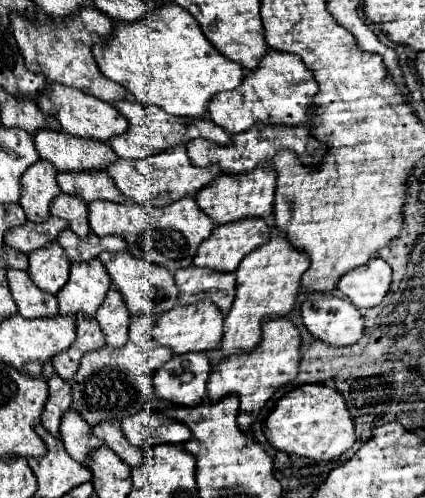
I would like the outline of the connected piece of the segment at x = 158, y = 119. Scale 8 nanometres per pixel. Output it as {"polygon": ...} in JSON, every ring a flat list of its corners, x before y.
{"polygon":[[120,100,114,104,114,108,128,120,128,130,116,138,110,140,112,150,118,154,118,158,126,158,126,160,140,160,152,154,160,154,164,150,176,148,180,144,188,144,194,138,206,138,212,140,220,146,228,146,230,144,230,136,220,130,220,126,216,126,212,120,208,122,196,122,196,118,176,118,166,114,162,108,158,106,144,106,142,102,128,102,128,100]]}

